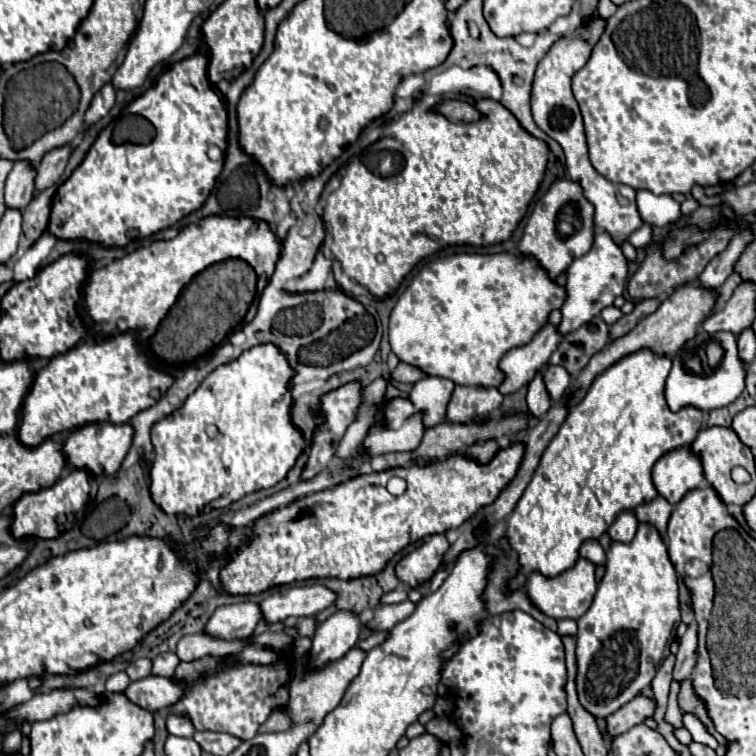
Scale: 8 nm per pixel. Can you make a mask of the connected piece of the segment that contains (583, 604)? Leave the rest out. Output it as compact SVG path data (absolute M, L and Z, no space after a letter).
M578 558L576 564L568 570L564 570L558 576L544 576L540 572L532 572L526 580L526 592L536 608L540 608L546 616L552 616L556 620L560 618L574 618L578 620L590 606L596 590L594 580L594 564L590 560Z

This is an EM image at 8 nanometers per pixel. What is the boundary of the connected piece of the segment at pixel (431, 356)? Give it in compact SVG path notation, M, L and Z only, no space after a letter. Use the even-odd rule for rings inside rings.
M518 252L500 254L448 254L428 262L408 284L390 314L388 338L392 352L406 364L412 364L428 376L448 378L464 386L494 386L504 382L500 360L506 352L526 346L548 324L552 310L566 302L566 288L550 282L546 270L534 258L518 258Z

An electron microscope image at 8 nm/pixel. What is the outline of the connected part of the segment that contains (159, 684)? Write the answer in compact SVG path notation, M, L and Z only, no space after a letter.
M146 676L142 680L130 682L126 688L126 698L148 712L158 712L170 704L174 704L182 694L182 686L178 686L172 678Z

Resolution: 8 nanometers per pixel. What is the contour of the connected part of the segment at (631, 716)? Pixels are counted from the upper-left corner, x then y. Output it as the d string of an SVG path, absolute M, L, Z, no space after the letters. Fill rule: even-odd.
M636 696L628 704L624 704L620 710L616 710L606 718L606 732L610 740L614 740L618 734L624 734L636 724L642 724L644 718L654 714L654 710L656 710L654 702L646 696Z

